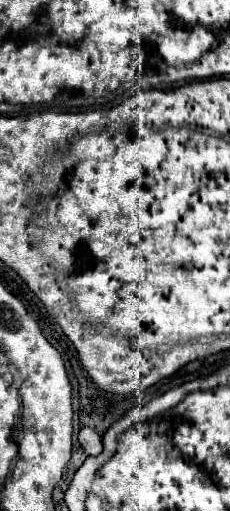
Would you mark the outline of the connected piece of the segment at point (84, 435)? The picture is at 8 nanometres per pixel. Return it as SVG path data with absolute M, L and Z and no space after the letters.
M84 427L78 435L78 441L88 455L100 455L102 453L102 435L96 429Z

